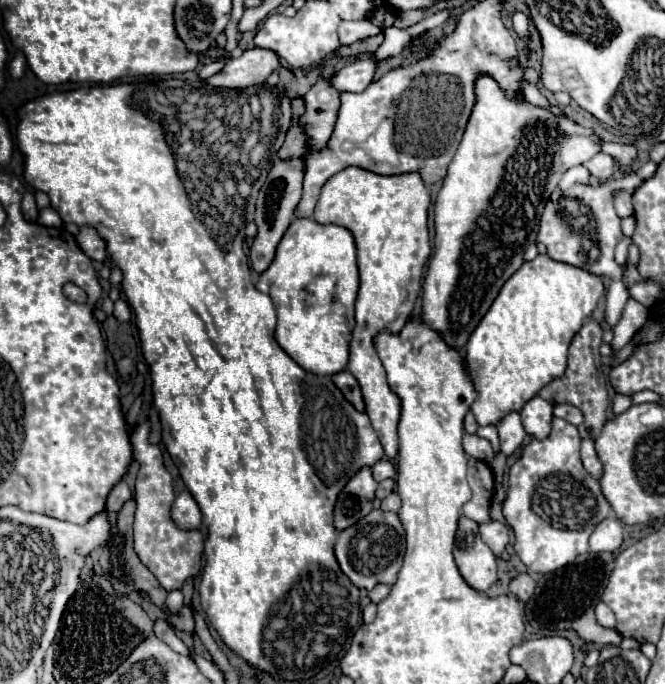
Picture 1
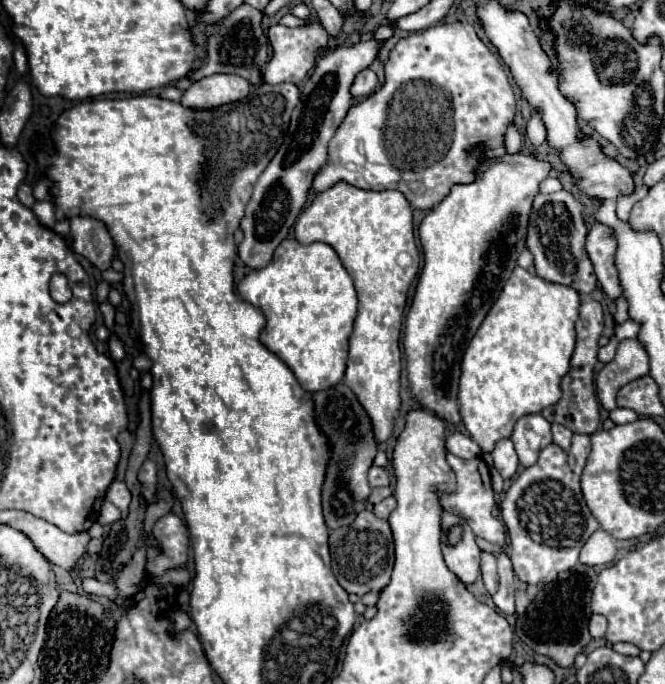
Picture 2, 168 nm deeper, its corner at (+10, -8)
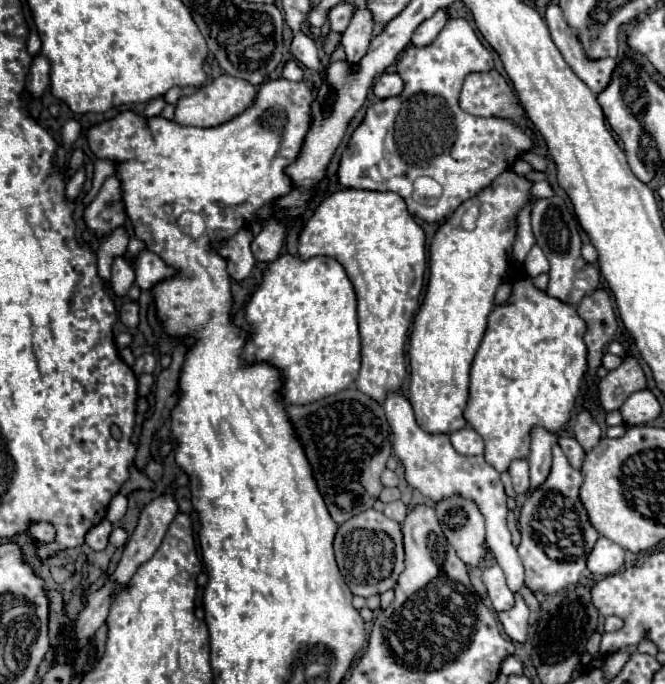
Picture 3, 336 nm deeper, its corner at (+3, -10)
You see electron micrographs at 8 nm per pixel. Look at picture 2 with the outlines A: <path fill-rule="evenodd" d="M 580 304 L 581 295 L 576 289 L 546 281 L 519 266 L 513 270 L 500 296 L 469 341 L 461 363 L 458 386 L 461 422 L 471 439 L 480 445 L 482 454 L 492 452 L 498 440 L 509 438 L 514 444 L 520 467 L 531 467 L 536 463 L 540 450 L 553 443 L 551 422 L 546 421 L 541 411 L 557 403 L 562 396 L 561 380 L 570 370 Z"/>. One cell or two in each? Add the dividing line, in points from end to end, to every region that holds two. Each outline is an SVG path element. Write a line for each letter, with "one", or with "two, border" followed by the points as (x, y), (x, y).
A: two, border (540, 413), (524, 414), (513, 425), (509, 437)

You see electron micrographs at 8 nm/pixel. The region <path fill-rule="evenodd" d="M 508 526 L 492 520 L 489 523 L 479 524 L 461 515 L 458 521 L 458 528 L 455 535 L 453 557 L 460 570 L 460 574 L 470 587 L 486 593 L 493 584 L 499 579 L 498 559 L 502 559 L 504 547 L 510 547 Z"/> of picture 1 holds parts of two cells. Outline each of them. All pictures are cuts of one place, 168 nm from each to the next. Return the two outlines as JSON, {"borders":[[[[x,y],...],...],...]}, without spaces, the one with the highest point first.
{"borders":[[[[461,515],[455,535],[453,557],[470,587],[486,593],[499,579],[498,558],[481,539],[479,523]]],[[[492,520],[489,523],[479,524],[482,541],[492,550],[492,554],[498,559],[502,559],[502,551],[504,547],[510,547],[509,529],[508,526]]]]}

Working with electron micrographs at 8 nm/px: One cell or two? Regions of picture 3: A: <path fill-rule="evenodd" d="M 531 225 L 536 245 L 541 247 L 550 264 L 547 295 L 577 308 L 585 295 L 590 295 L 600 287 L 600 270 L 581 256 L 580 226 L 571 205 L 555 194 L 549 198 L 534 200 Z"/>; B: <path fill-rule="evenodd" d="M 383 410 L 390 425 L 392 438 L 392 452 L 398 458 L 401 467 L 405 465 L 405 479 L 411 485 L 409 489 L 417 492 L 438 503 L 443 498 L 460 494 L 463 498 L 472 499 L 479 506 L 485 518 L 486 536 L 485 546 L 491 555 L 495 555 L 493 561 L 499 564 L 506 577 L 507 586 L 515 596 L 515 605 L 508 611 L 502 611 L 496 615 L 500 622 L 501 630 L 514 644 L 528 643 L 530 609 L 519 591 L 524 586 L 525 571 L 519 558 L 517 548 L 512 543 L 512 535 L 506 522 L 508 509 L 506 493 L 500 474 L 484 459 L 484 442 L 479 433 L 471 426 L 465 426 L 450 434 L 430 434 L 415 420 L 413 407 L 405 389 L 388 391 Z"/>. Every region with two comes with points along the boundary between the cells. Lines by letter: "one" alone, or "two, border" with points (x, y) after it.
A: one
B: two, border (450, 434), (449, 442), (458, 452), (468, 455), (483, 454)

